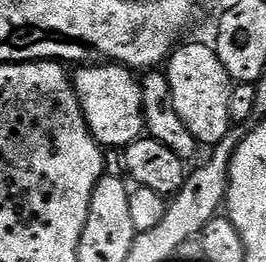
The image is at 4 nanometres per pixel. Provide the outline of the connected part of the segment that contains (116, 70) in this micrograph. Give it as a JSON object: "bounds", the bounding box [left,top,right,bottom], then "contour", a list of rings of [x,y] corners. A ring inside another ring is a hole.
{"bounds":[74,61,145,149],"contour":[[[101,61],[81,66],[77,71],[80,72],[74,75],[76,96],[84,110],[86,125],[101,147],[123,149],[145,134],[140,79],[129,68]]]}

